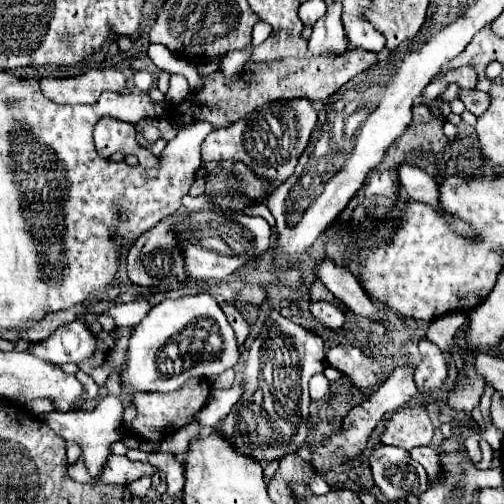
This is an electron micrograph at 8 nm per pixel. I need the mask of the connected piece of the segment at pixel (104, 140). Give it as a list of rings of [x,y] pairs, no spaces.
[[[102,117],[94,127],[94,141],[96,149],[102,157],[110,157],[112,153],[134,153],[142,167],[156,167],[158,159],[144,147],[136,143],[134,137],[134,125],[114,119],[114,117]]]

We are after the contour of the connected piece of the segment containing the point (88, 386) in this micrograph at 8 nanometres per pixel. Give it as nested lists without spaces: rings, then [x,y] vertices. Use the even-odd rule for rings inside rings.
[[[78,371],[76,379],[80,379],[84,385],[84,399],[96,399],[98,397],[98,385],[90,375],[86,375],[84,371]]]

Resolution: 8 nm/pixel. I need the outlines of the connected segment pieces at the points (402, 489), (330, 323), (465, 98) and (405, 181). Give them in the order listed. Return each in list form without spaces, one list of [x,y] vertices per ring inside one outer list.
[[[378,445],[370,457],[376,485],[388,501],[400,501],[408,495],[420,495],[428,487],[424,467],[410,457],[406,449]]]
[[[310,303],[310,313],[328,329],[338,331],[344,325],[344,313],[332,303]]]
[[[460,89],[458,91],[458,99],[476,117],[480,117],[488,109],[488,95],[484,91],[478,91],[478,89]]]
[[[402,163],[402,167],[398,169],[398,179],[410,199],[428,205],[438,205],[438,183],[436,179],[426,175],[426,171]]]

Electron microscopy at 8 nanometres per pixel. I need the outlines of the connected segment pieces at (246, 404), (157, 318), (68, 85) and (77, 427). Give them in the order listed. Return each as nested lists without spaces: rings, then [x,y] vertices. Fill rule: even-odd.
[[[272,311],[260,337],[252,343],[246,355],[240,381],[246,391],[218,431],[224,433],[236,451],[254,457],[262,465],[298,451],[308,435],[308,381],[314,373],[322,373],[324,369],[322,337]]]
[[[192,295],[180,299],[164,299],[136,325],[128,363],[122,373],[122,393],[130,399],[130,391],[176,391],[190,377],[214,377],[238,363],[236,335],[212,295]]]
[[[116,67],[90,69],[76,77],[47,77],[39,79],[41,91],[54,103],[96,103],[102,91],[122,93],[126,77]]]
[[[106,395],[98,407],[92,413],[82,413],[82,411],[52,411],[42,415],[44,423],[56,431],[56,435],[64,437],[64,439],[72,439],[76,443],[80,443],[82,447],[82,457],[86,461],[86,467],[92,475],[98,475],[106,463],[106,457],[110,455],[110,445],[120,441],[122,437],[122,411],[124,411],[124,401],[120,397],[114,395]]]

